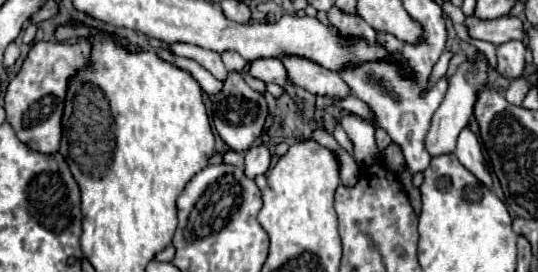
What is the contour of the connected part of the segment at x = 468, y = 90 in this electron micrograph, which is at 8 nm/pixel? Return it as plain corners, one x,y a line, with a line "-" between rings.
476,55
468,61
464,61
456,75
450,79
450,85
448,85
448,91
446,91
446,97
442,101
442,105
438,107
438,111
434,113
432,117
432,125
430,125
430,131
426,135
426,149
432,157
436,155
448,155
448,153
454,153
456,149
456,139
460,135
460,131
468,125
468,119
472,117
472,111
474,111
474,103
476,103
476,95
478,91
482,89
482,85
486,85
486,59
484,55

